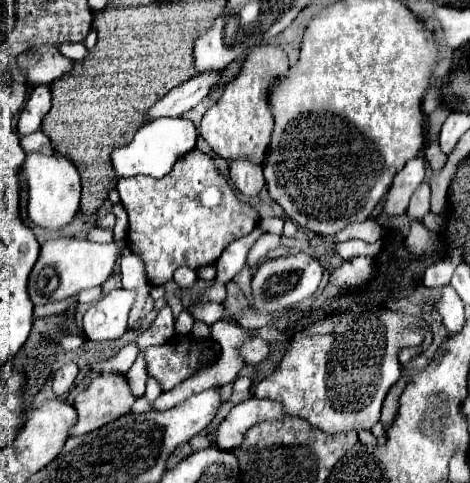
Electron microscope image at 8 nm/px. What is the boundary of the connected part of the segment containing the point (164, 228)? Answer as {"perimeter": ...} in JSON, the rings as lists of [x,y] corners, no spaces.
{"perimeter":[[[192,149],[184,157],[180,157],[174,163],[174,169],[168,175],[164,175],[162,179],[152,179],[146,175],[120,179],[118,193],[120,193],[122,205],[128,213],[128,219],[130,219],[128,249],[134,255],[142,257],[142,261],[146,265],[148,281],[152,285],[164,285],[166,281],[172,279],[172,273],[182,265],[198,271],[200,267],[216,263],[216,259],[222,255],[222,251],[232,241],[248,235],[260,221],[258,211],[252,205],[242,203],[236,197],[236,193],[228,185],[226,177],[216,169],[214,159],[200,149]]]}

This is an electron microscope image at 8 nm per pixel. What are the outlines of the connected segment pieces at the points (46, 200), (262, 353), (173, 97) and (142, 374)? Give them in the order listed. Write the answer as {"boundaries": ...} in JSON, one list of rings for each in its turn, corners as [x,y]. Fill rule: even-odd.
{"boundaries":[[[[26,153],[18,177],[28,187],[28,217],[32,223],[46,229],[60,229],[74,219],[80,205],[80,175],[66,157]]],[[[252,337],[252,339],[244,341],[238,347],[238,351],[240,351],[240,357],[242,357],[242,361],[246,365],[256,365],[256,363],[260,363],[268,355],[270,343],[264,341],[264,339],[260,339],[260,337]]],[[[204,73],[198,75],[186,83],[182,83],[180,87],[172,89],[164,99],[160,99],[150,111],[148,111],[148,121],[158,119],[158,117],[180,117],[182,113],[190,111],[192,107],[196,107],[206,95],[208,91],[216,85],[220,73]]],[[[142,355],[136,359],[136,363],[130,367],[130,371],[126,375],[128,375],[128,381],[130,381],[132,393],[136,397],[142,397],[144,395],[144,387],[146,387],[146,379],[148,379],[148,371],[146,371]]]]}

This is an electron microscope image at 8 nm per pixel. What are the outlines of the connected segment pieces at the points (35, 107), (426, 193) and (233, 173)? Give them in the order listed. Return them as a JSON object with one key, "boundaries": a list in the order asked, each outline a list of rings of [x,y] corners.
{"boundaries":[[[[38,85],[30,93],[26,107],[20,113],[18,133],[28,135],[34,131],[40,131],[40,123],[48,111],[50,111],[50,89],[48,89],[48,85]]],[[[424,181],[412,195],[410,205],[408,205],[408,213],[414,215],[416,219],[422,219],[426,213],[430,211],[430,187]]],[[[248,159],[230,161],[230,179],[240,193],[250,197],[256,197],[264,187],[262,165],[256,165],[254,161],[248,161]]]]}

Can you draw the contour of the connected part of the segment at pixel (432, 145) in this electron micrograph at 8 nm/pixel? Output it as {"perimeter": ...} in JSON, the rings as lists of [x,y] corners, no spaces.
{"perimeter":[[[434,140],[428,143],[426,160],[432,171],[440,171],[440,169],[444,167],[444,163],[446,163],[446,154],[441,151],[439,140]]]}

